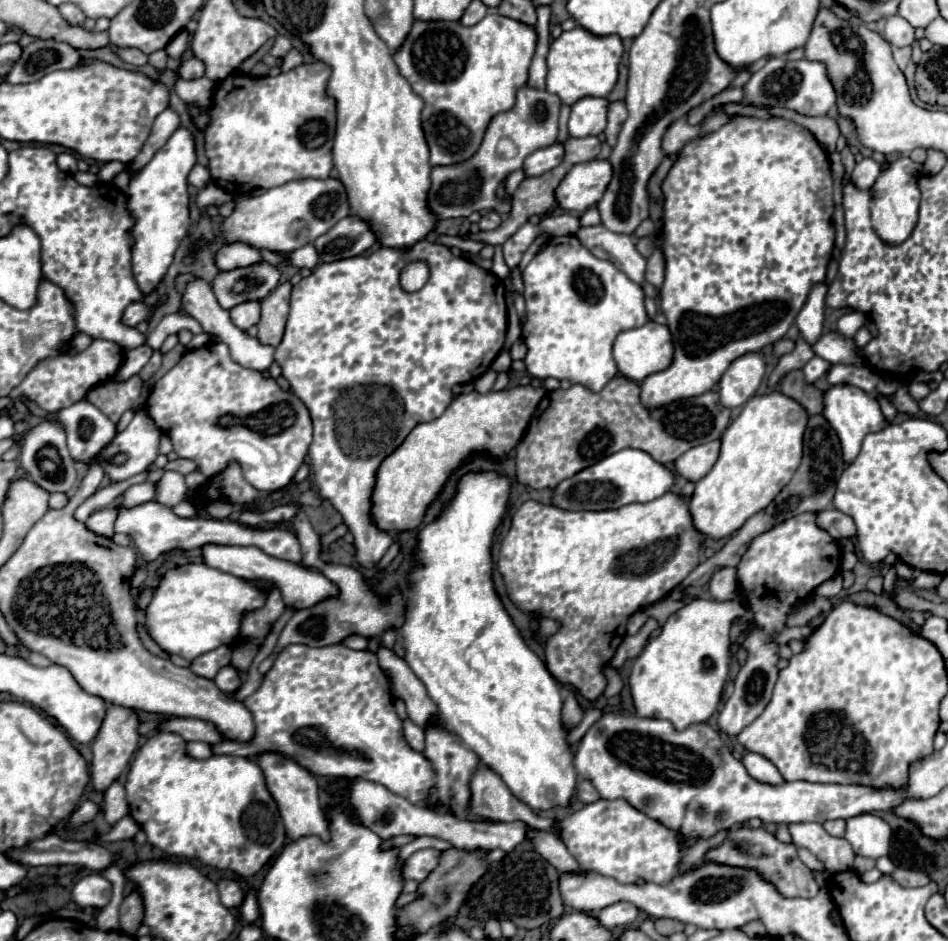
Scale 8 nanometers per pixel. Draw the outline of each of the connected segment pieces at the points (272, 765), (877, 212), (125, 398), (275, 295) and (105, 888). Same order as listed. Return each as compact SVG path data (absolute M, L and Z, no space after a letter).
M264 751L256 757L270 795L278 803L282 823L286 827L286 833L290 839L298 839L304 835L320 835L322 839L328 839L328 821L324 817L322 805L320 805L320 793L318 793L318 783L312 777L312 773L304 767L300 767L296 761L282 757L274 751Z
M902 157L890 163L890 169L882 171L878 181L874 183L876 197L872 201L872 223L880 239L890 245L898 245L910 237L916 221L918 221L918 203L920 191L916 187L916 179L922 175L922 165L914 163L910 157Z
M134 375L122 383L104 381L88 391L86 401L96 405L110 421L118 423L120 415L126 409L138 411L144 405L144 399L140 397L140 387L142 387L140 375Z
M286 281L280 283L280 287L276 287L276 291L272 291L272 295L268 295L268 299L262 301L262 319L258 323L256 337L262 345L276 347L282 341L284 325L290 313L290 293L292 285Z
M100 873L78 879L72 887L72 901L80 907L106 907L112 897L112 885Z

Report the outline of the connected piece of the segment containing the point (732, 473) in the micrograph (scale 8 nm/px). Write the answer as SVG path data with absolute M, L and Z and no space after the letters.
M780 391L754 395L728 425L722 435L722 449L716 465L696 483L690 499L694 527L714 539L738 531L748 517L768 507L772 499L790 483L802 459L802 435L808 411Z

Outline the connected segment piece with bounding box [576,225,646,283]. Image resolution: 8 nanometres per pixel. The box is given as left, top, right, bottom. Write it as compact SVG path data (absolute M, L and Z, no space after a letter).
M592 225L580 227L576 237L594 257L614 263L634 283L644 281L646 259L636 251L634 239L630 235L608 231L604 225Z

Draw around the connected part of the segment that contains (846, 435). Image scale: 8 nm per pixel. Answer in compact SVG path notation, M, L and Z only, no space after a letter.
M834 385L834 387L830 387L824 393L822 415L828 419L828 423L832 423L834 431L840 435L840 443L842 443L846 463L852 463L852 459L856 459L856 455L860 453L864 435L868 435L872 431L880 431L886 425L886 419L880 411L880 405L878 405L876 397L864 393L862 389L858 389L854 385Z

